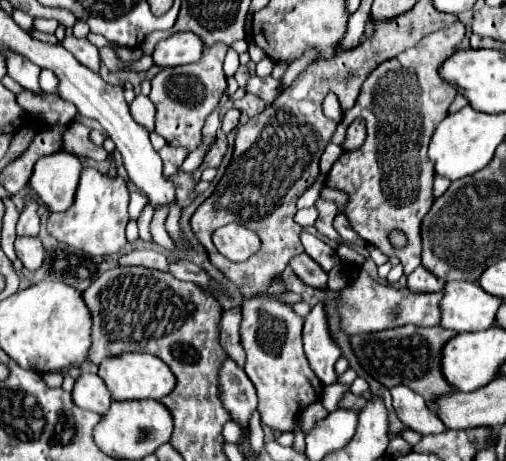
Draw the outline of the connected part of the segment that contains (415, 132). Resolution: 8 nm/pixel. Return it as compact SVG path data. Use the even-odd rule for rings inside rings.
M455 22L445 30L427 34L417 46L401 52L393 60L379 64L363 82L355 106L345 112L343 122L337 126L333 134L333 142L343 144L347 126L353 120L361 118L367 122L367 138L363 146L357 150L343 150L341 158L333 164L325 184L329 188L337 188L347 194L347 204L341 210L341 214L347 216L349 226L355 230L355 234L363 238L365 242L377 246L383 254L397 256L401 264L405 266L405 274L411 274L413 268L421 264L421 222L433 204L433 192L431 192L433 190L433 162L427 156L427 146L435 132L435 126L447 116L447 108L457 94L457 90L451 84L439 78L437 70L441 62L457 50L457 44L463 40L463 34L465 34L465 26L461 22ZM393 228L407 234L409 244L403 250L395 250L391 244L387 244L385 234L387 230L393 230Z

